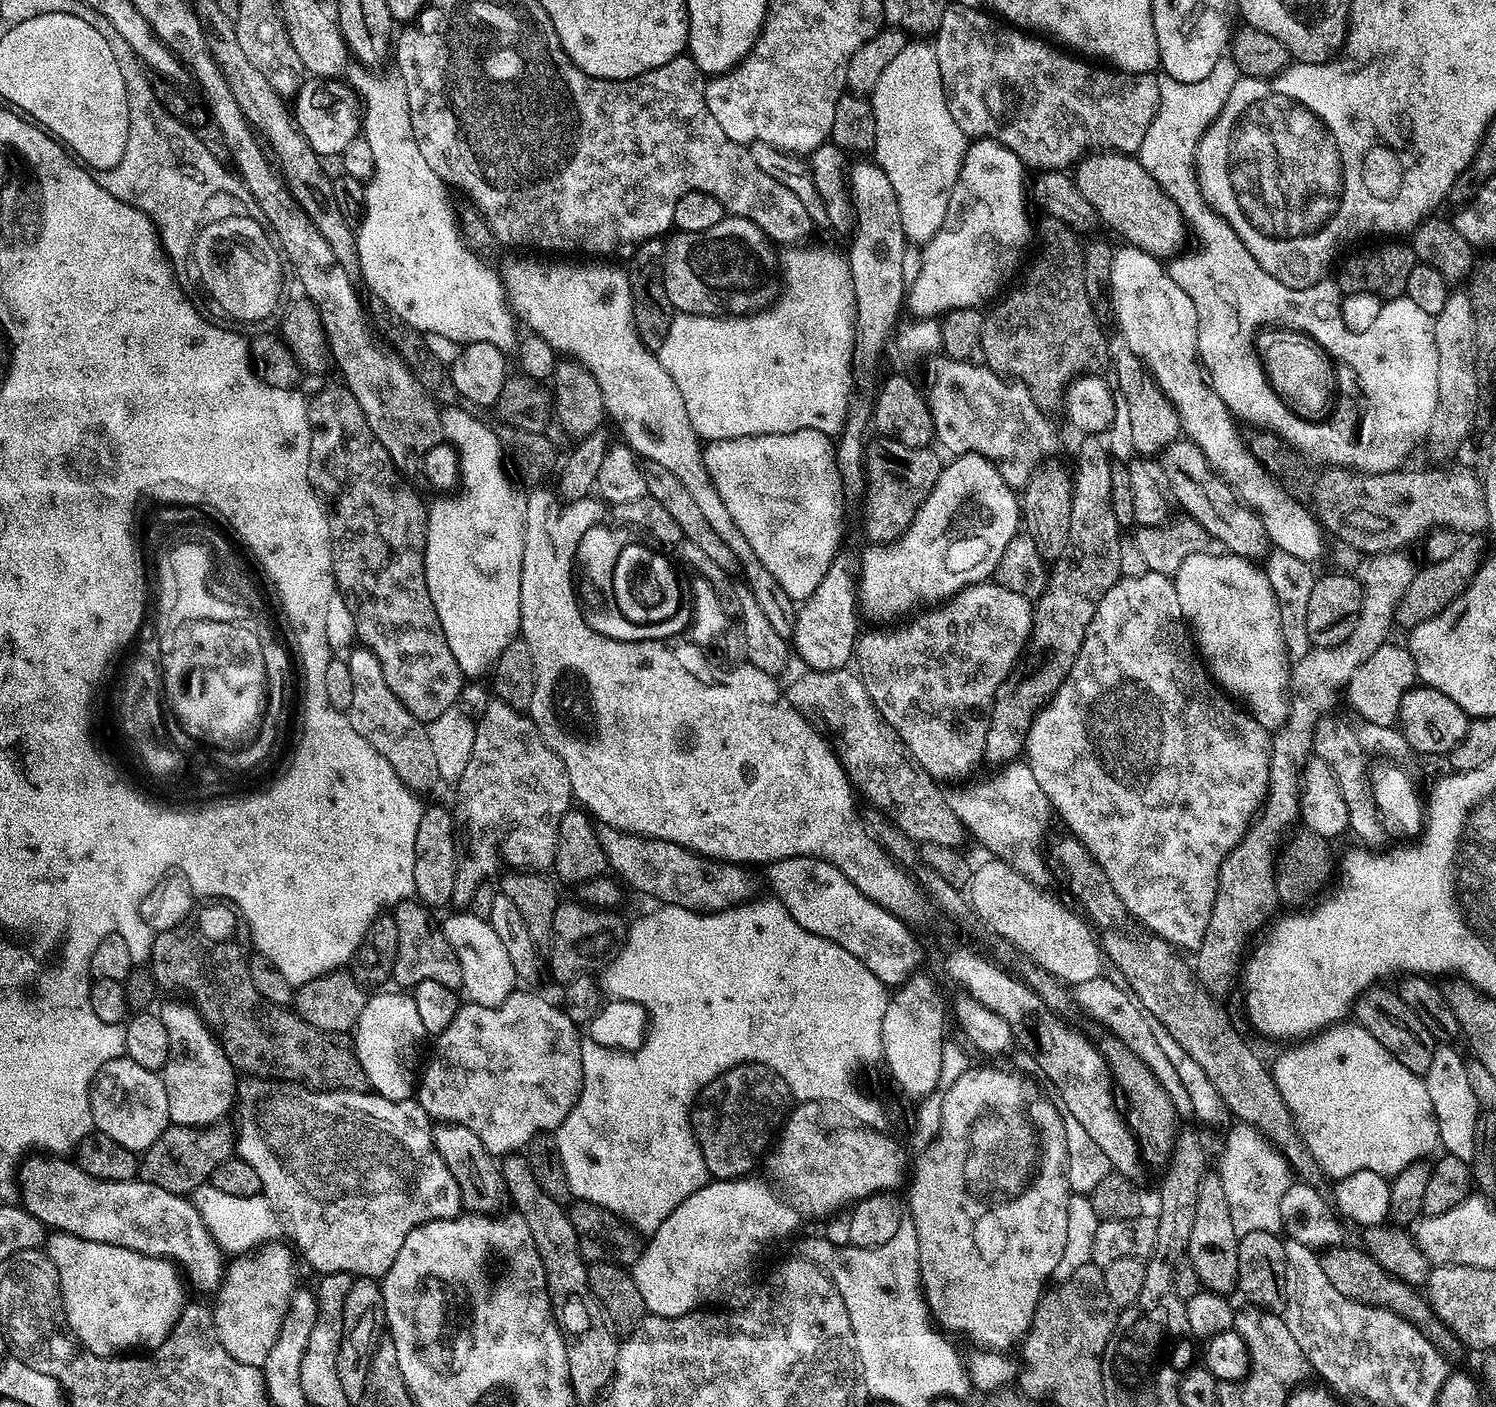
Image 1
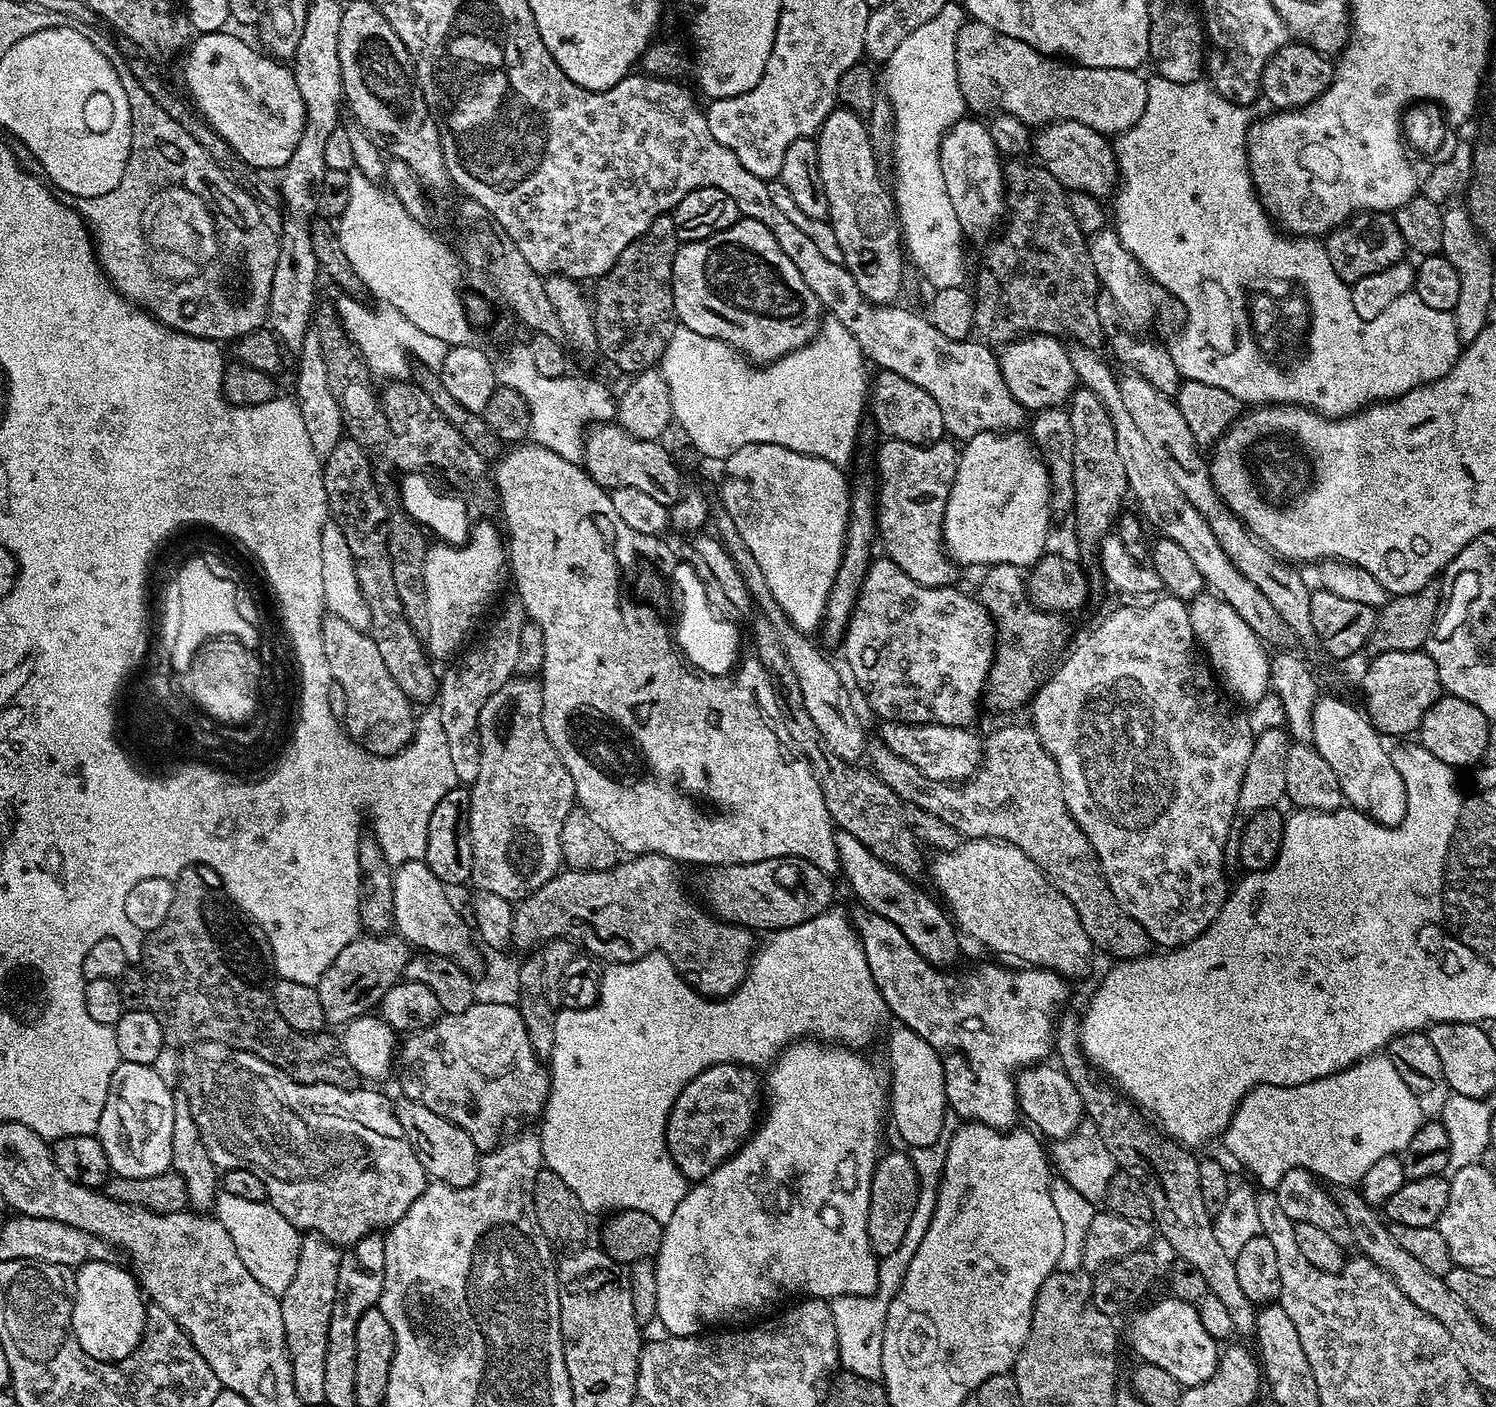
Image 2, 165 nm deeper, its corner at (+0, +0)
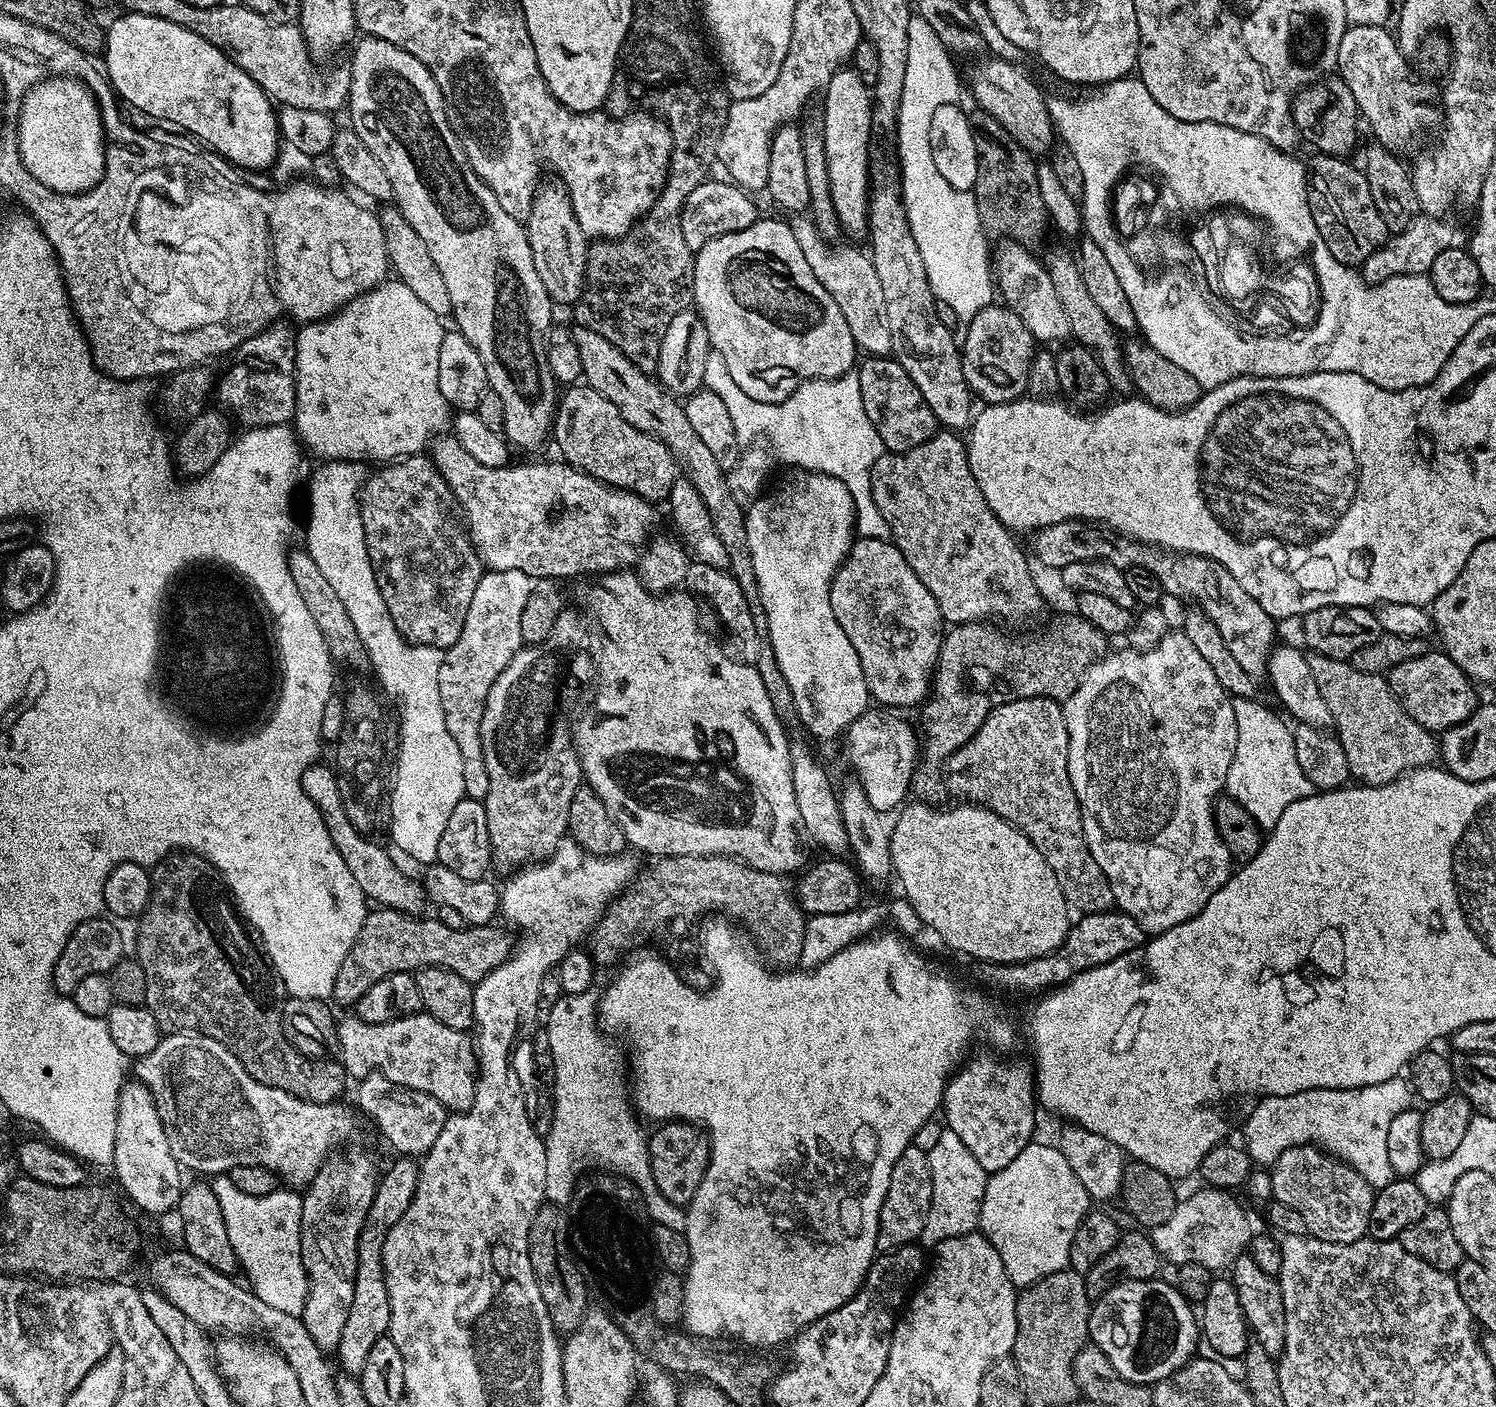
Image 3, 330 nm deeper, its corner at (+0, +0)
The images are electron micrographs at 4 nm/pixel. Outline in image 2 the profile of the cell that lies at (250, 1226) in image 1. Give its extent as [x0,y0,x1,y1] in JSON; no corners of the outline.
[214,1191,301,1294]

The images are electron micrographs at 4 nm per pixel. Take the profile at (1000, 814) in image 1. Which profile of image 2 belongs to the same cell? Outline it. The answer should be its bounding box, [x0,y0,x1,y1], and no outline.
[880,721,983,784]

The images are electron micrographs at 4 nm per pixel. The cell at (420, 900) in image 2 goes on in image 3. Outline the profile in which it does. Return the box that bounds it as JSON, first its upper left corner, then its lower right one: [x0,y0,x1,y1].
[300,762,424,912]

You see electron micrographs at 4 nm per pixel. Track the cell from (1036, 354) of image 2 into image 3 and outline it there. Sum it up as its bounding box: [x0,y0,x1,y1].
[960,302,1038,405]

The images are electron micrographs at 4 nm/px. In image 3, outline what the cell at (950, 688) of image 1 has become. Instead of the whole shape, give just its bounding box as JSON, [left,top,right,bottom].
[830,538,942,710]

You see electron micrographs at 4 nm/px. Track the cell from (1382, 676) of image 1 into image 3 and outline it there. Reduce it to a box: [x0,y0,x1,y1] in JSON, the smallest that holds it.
[1386,650,1478,734]

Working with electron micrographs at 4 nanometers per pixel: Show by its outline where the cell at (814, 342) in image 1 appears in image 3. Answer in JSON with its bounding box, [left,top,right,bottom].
[703,354,890,540]

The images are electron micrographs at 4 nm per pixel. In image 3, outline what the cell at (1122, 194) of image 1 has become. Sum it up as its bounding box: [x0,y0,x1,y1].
[966,58,1058,154]

